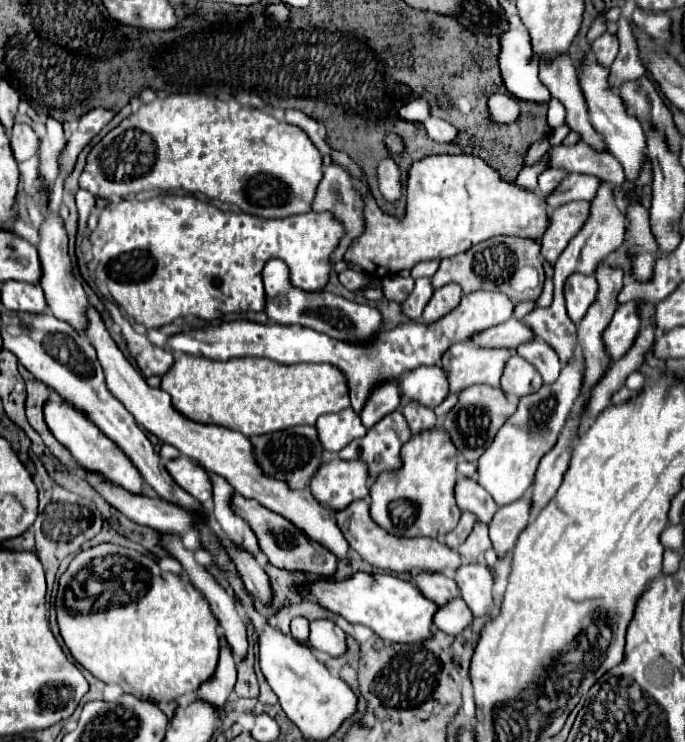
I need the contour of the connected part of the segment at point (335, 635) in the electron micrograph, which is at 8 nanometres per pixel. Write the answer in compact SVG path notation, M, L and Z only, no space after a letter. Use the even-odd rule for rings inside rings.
M318 619L310 623L310 645L316 651L322 651L330 657L342 655L346 651L346 637L344 631L328 619Z

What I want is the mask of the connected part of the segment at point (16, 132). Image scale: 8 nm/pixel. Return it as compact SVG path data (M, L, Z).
M14 125L10 145L16 161L26 161L38 153L38 137L30 125Z

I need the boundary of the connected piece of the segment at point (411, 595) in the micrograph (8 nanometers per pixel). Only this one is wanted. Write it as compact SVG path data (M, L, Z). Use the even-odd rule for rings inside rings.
M354 573L348 579L318 579L314 583L306 583L300 591L306 599L314 599L320 607L344 617L346 621L360 623L370 627L376 635L396 643L414 643L424 641L432 635L432 617L438 609L432 601L428 601L410 581L402 581L390 575L370 575L370 573Z

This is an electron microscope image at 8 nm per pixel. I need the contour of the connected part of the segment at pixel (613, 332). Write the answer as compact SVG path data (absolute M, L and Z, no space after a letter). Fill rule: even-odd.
M630 301L620 305L612 317L612 323L606 327L606 337L602 337L602 341L606 341L606 353L618 361L632 347L638 329L640 319L636 313L636 303Z

